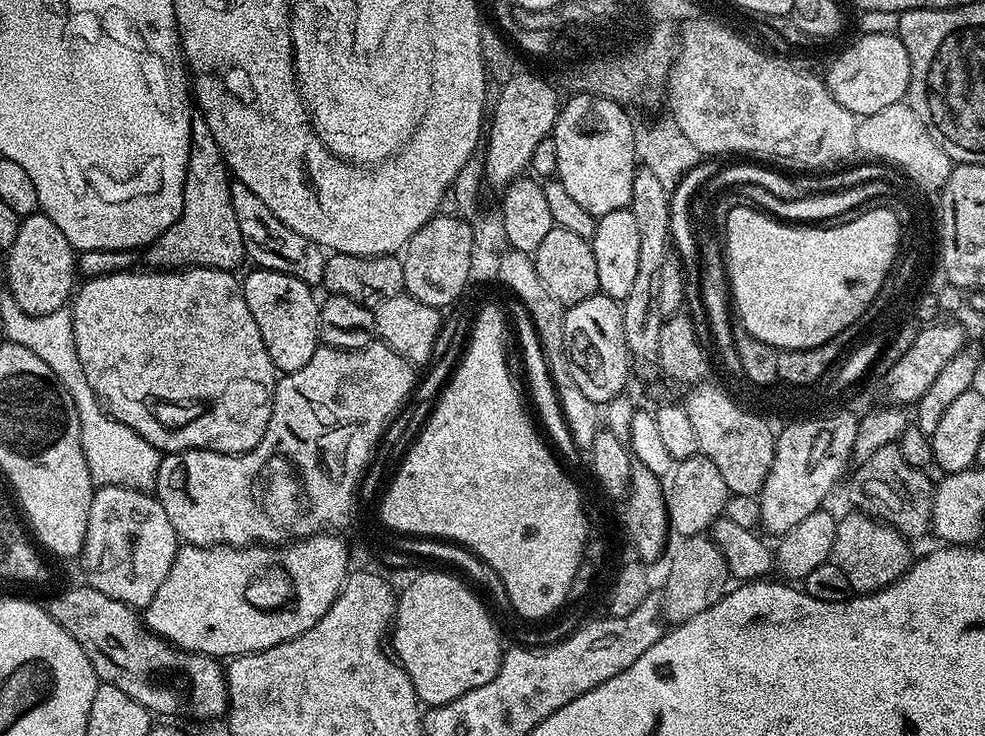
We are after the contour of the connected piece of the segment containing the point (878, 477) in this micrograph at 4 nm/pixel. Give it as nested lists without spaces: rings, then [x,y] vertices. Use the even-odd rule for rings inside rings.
[[[899,443],[887,444],[874,450],[874,454],[870,454],[870,458],[863,460],[857,468],[860,469],[856,473],[851,473],[852,485],[848,488],[853,509],[875,516],[906,538],[929,535],[932,527],[934,480],[927,476],[929,473],[925,469],[910,466],[906,458],[902,458]]]

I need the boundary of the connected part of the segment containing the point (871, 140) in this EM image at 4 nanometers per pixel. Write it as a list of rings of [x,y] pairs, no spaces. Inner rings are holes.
[[[901,102],[894,106],[886,106],[869,116],[861,116],[857,128],[860,130],[856,135],[860,147],[867,154],[872,152],[874,156],[885,156],[884,164],[904,164],[909,172],[928,184],[944,184],[950,178],[954,162],[942,150],[933,133],[926,130],[926,122],[922,122],[922,118],[914,114],[911,104]]]

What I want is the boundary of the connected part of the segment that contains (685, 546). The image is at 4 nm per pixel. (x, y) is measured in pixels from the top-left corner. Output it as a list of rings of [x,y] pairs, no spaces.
[[[706,536],[685,537],[675,550],[662,591],[662,612],[667,623],[671,625],[689,621],[695,614],[714,605],[714,598],[718,596],[722,582],[731,577],[728,562],[718,545]]]

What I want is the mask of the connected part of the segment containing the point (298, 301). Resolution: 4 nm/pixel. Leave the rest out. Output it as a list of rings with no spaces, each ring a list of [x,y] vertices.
[[[257,267],[248,277],[243,277],[242,287],[246,306],[250,306],[250,314],[254,314],[254,322],[258,322],[258,334],[262,334],[262,342],[272,359],[277,373],[287,374],[294,370],[302,370],[310,358],[314,358],[320,344],[320,306],[318,296],[306,282],[294,278],[290,274],[275,272],[269,268]]]

